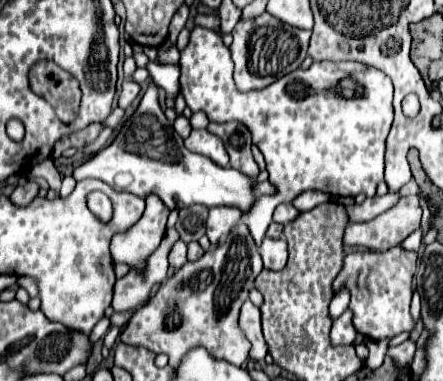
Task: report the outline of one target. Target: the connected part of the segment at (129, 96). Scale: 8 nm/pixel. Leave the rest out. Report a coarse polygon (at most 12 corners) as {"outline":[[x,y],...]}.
{"outline":[[124,80],[118,98],[120,108],[128,108],[140,94],[140,84]]}

